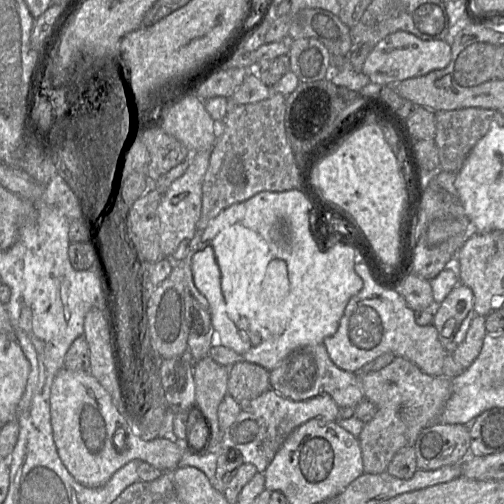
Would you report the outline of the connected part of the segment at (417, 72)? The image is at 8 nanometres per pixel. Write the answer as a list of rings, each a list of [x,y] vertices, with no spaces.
[[[397,31],[379,41],[370,51],[362,67],[371,83],[394,86],[397,83],[443,69],[451,60],[451,46],[444,40],[422,40],[406,32]]]

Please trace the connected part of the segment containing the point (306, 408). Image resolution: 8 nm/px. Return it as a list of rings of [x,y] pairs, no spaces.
[[[271,388],[259,397],[239,404],[240,412],[234,423],[223,432],[219,448],[238,450],[243,463],[253,464],[260,473],[266,470],[284,441],[296,428],[314,418],[336,421],[339,414],[338,405],[328,394],[305,401],[293,401]]]

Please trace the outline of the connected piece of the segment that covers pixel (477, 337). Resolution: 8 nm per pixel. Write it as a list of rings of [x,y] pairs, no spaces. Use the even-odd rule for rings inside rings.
[[[475,315],[463,341],[451,353],[453,359],[464,369],[468,368],[479,355],[486,335],[485,316]]]

